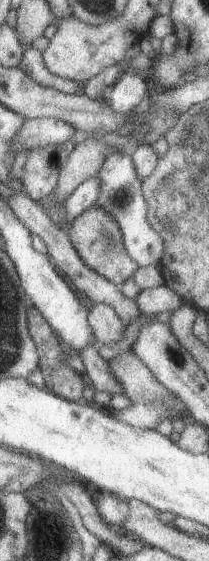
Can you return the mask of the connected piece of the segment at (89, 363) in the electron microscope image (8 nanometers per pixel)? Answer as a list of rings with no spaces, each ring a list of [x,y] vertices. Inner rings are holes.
[[[92,342],[78,352],[88,377],[88,385],[95,391],[108,392],[108,394],[123,394],[120,384],[116,384],[114,376],[110,374],[106,362],[98,354],[100,344]]]

